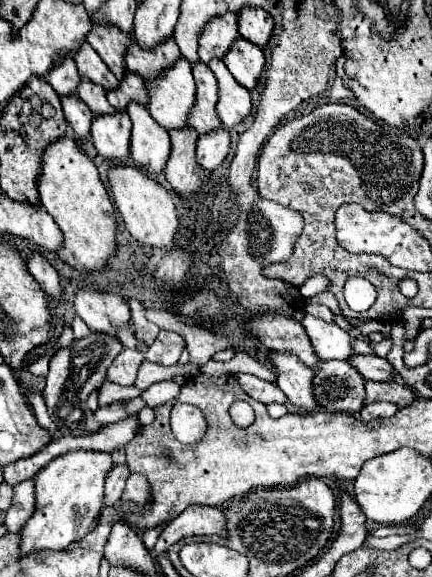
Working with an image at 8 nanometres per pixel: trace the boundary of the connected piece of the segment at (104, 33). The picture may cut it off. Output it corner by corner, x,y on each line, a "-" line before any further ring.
92,23
92,29
86,35
86,41
102,57
102,61
110,67
110,71
118,79
122,79
126,71
124,53
126,53
126,47
130,45
130,37
118,27
112,27
106,23

